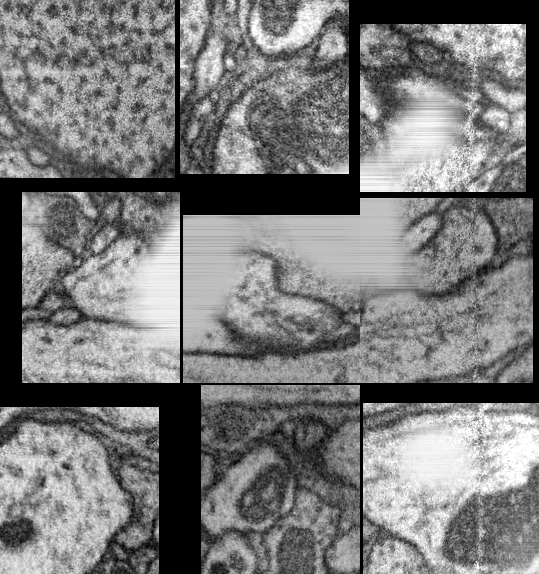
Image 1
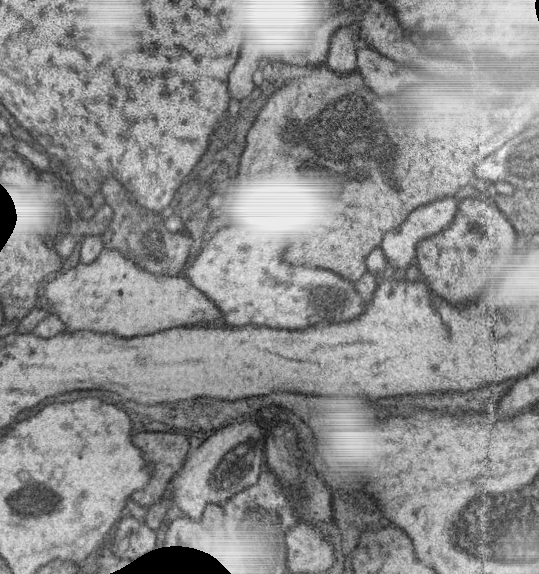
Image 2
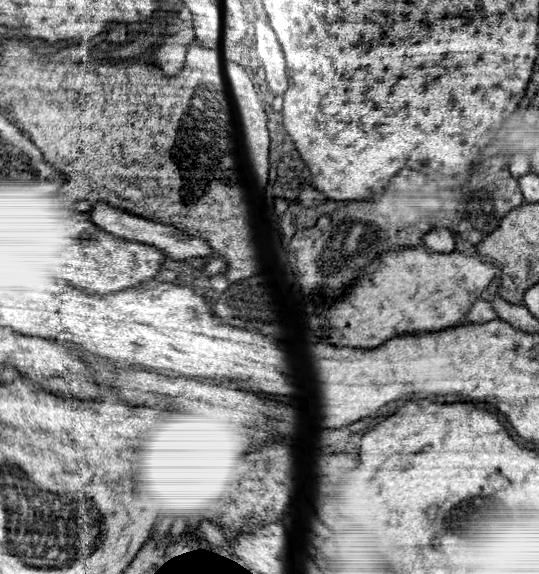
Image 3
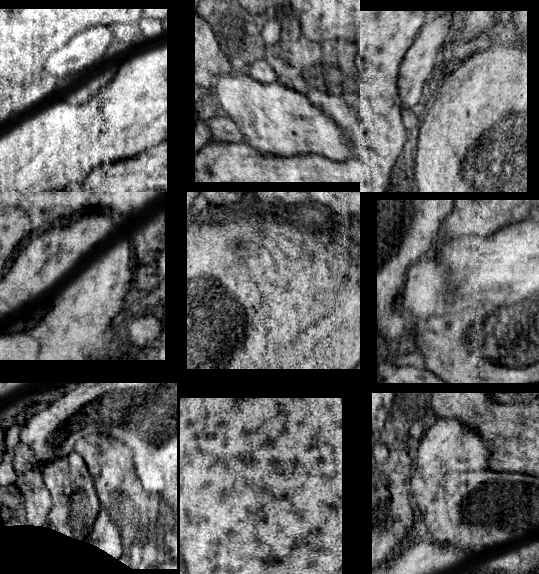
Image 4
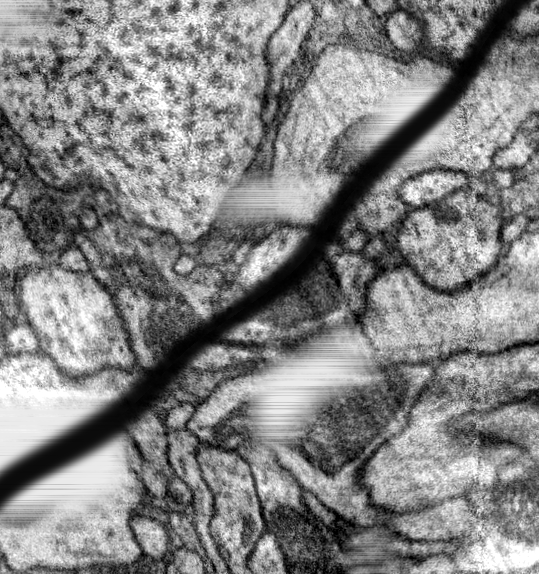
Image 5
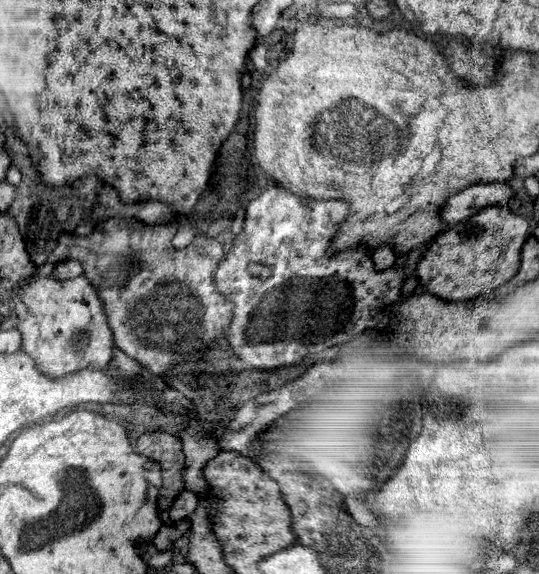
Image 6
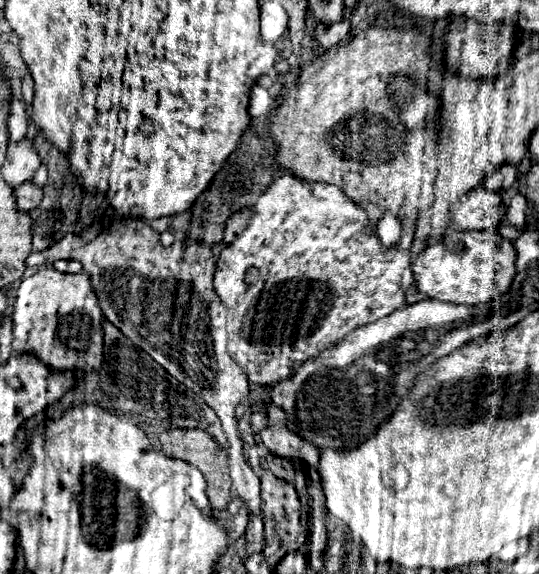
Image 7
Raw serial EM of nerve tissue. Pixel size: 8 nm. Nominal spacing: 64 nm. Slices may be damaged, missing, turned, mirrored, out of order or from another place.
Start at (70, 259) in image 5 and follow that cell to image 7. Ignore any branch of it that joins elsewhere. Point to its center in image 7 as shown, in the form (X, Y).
(71, 267)

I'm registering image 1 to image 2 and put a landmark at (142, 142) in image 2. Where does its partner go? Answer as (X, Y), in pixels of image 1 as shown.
(129, 131)

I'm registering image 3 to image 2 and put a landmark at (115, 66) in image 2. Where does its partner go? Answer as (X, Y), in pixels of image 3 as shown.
(394, 75)

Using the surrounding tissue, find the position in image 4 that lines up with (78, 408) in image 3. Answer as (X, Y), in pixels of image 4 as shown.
(473, 235)

